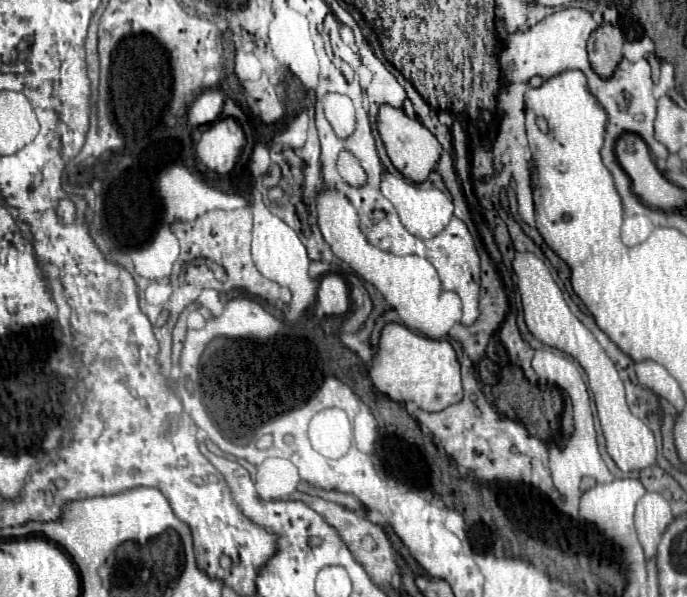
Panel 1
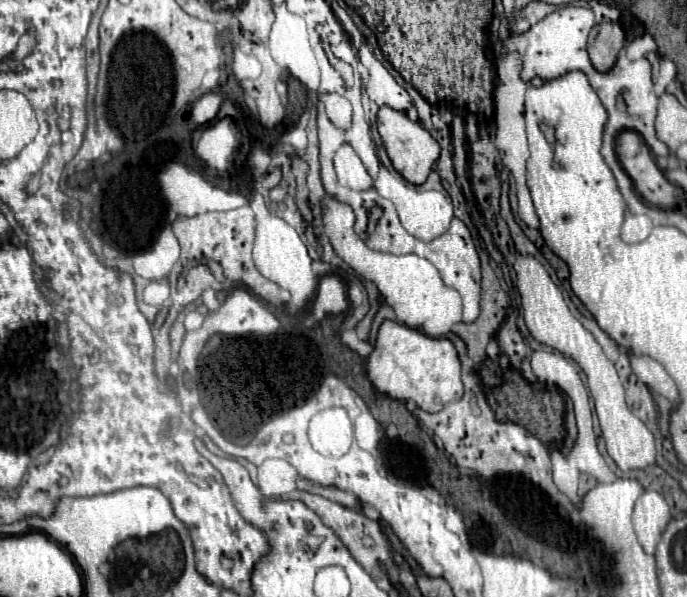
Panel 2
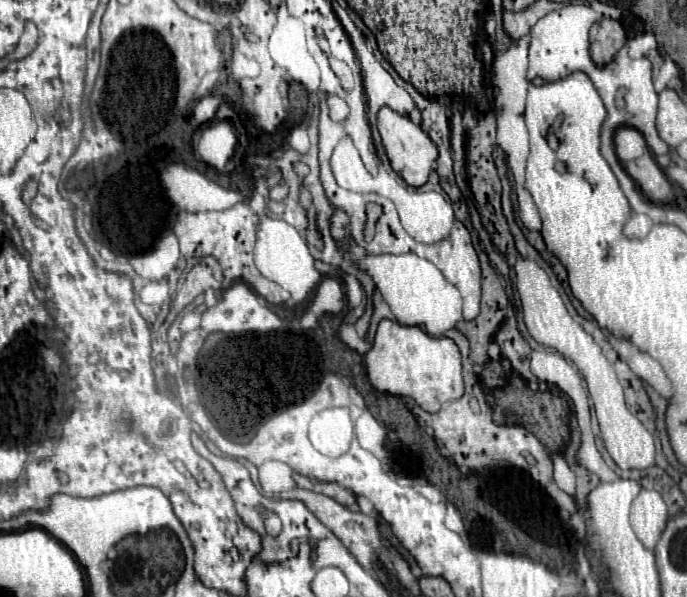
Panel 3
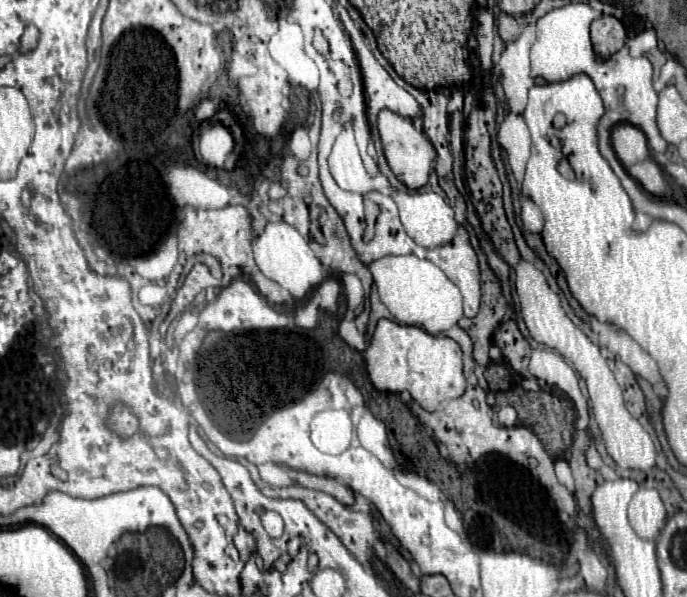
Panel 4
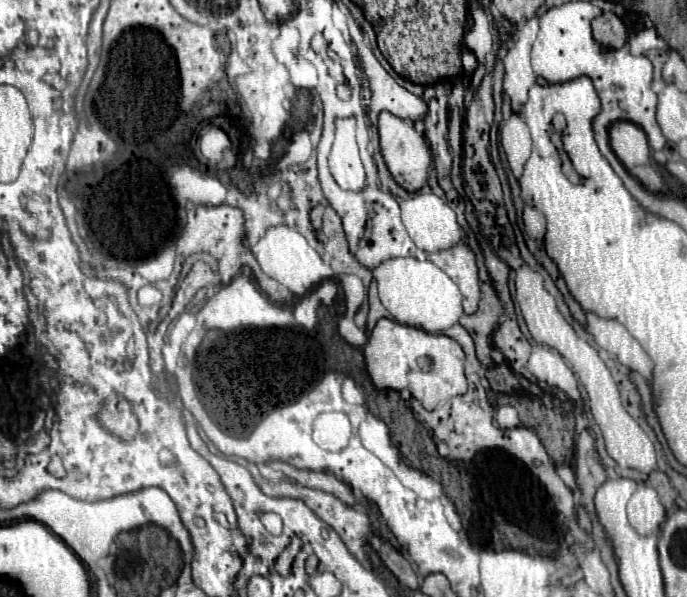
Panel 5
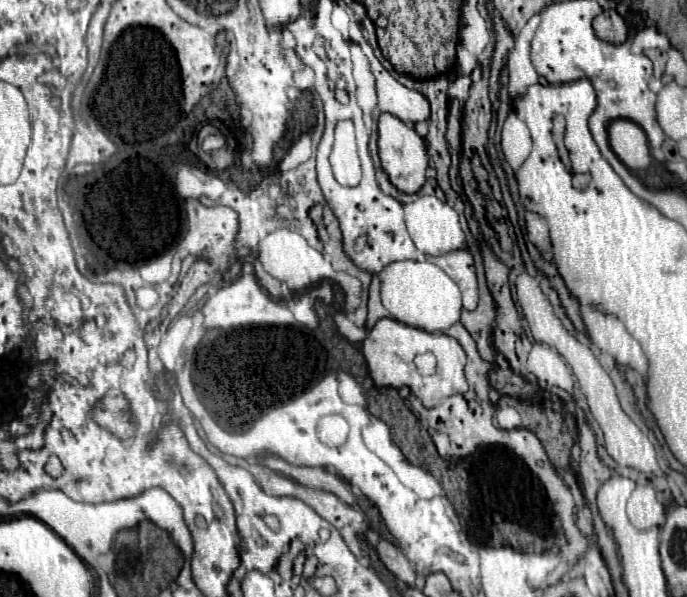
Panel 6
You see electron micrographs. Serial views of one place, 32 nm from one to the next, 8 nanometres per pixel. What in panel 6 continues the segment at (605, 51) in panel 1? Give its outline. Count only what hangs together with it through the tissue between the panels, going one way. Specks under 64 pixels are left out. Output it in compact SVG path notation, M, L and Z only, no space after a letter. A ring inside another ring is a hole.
M604 10L600 16L596 16L594 30L596 30L596 36L614 44L622 44L628 34L626 22L616 10Z

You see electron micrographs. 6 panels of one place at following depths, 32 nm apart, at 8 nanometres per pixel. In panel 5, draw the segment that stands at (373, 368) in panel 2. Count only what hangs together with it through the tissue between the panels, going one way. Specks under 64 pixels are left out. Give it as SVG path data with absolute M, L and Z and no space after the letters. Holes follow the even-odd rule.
M384 318L374 326L362 352L366 358L368 374L376 388L392 388L392 390L408 388L412 392L412 396L416 400L420 400L426 410L436 408L440 402L444 402L452 396L466 394L466 390L468 390L468 384L464 378L466 356L464 356L460 344L444 334L428 334L420 328L398 324L390 318ZM420 356L430 356L434 360L432 372L422 372L418 368L416 360Z

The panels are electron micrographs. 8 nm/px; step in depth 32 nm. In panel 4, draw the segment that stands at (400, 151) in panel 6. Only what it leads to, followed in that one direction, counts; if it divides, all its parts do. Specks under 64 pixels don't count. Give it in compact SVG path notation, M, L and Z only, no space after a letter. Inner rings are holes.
M382 110L378 114L378 130L380 130L386 162L388 162L390 170L394 172L394 176L400 182L404 182L410 190L422 188L428 182L428 174L430 174L432 162L436 158L436 152L434 152L430 140L424 136L424 132L416 130L410 120L404 120L402 116L396 116L394 112L388 112L388 110Z

